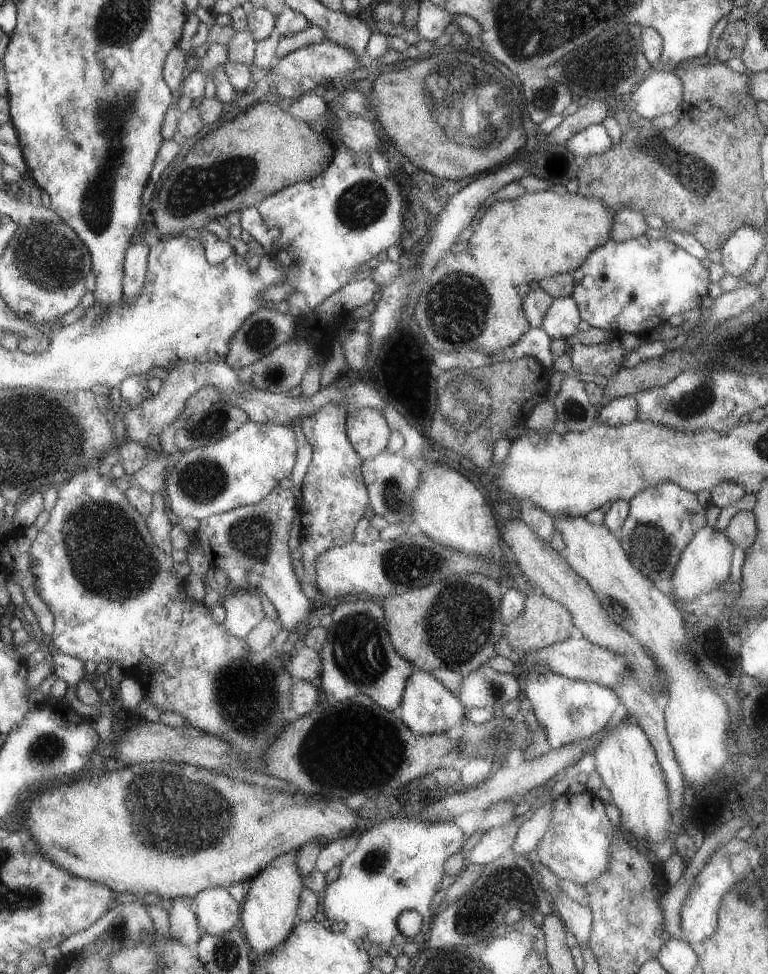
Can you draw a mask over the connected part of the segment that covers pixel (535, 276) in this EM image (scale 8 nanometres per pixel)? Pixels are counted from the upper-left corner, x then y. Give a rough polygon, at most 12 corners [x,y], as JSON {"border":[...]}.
{"border":[[525,192],[469,222],[466,253],[513,286],[647,230],[577,192]]}

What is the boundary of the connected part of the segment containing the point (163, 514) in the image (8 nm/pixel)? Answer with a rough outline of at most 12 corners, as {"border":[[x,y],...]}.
{"border":[[165,490],[153,494],[155,508],[147,520],[154,544],[167,556],[176,521]]}

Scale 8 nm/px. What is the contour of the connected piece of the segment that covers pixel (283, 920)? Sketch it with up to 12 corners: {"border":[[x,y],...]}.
{"border":[[291,852],[249,882],[241,929],[254,957],[279,950],[306,889]]}

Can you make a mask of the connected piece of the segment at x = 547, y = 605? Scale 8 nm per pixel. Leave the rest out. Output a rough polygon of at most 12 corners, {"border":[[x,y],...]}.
{"border":[[535,591],[507,624],[513,648],[535,650],[567,638],[563,606]]}

